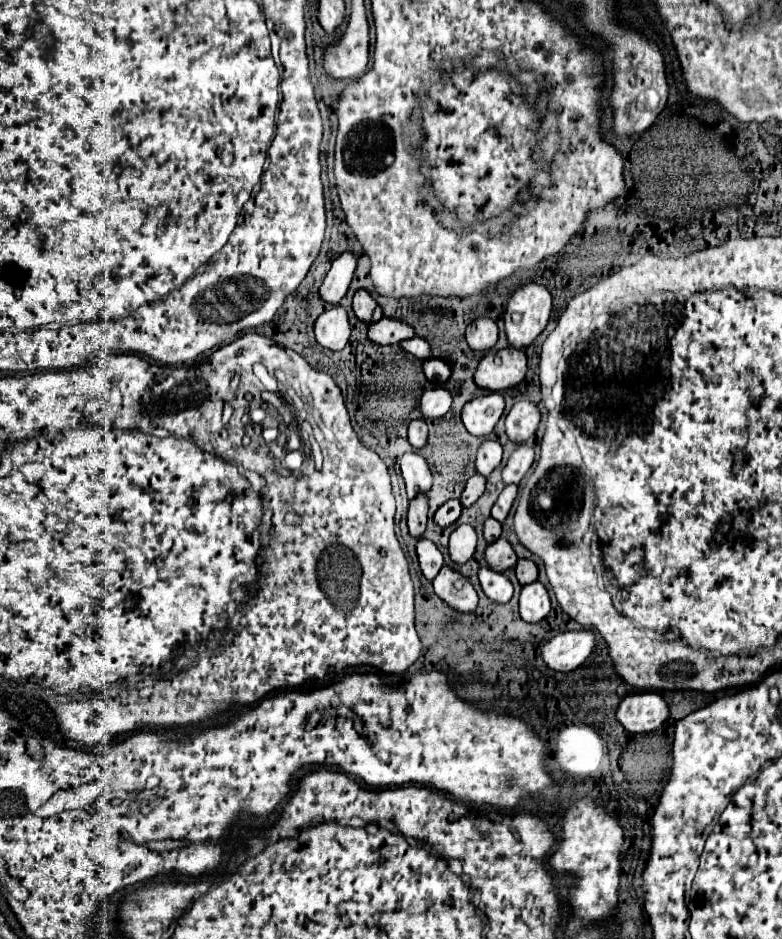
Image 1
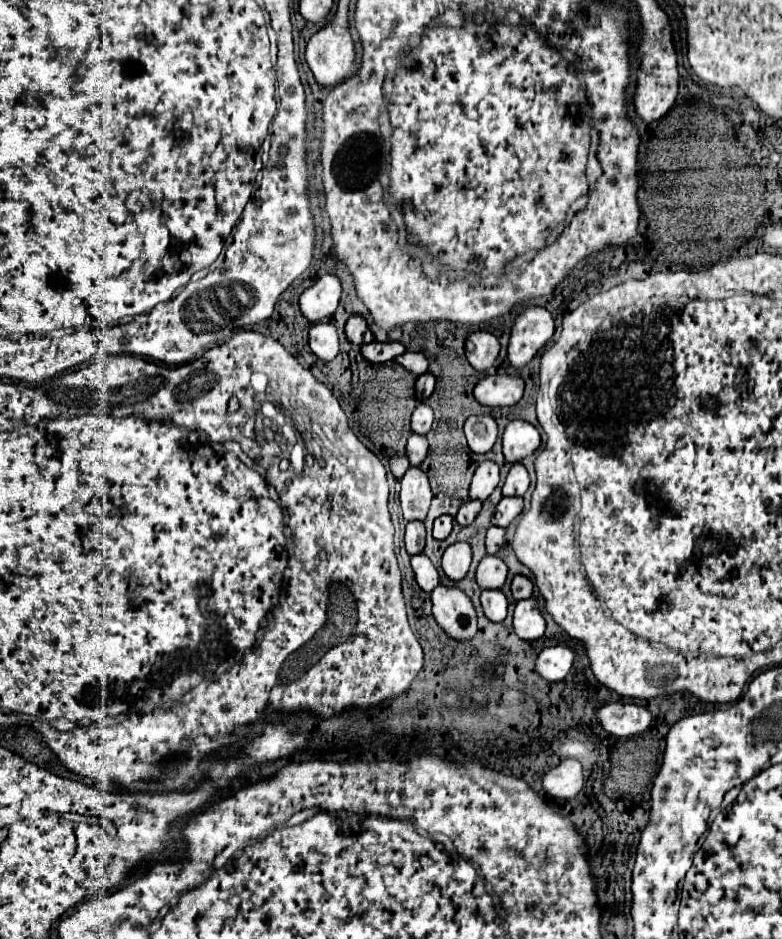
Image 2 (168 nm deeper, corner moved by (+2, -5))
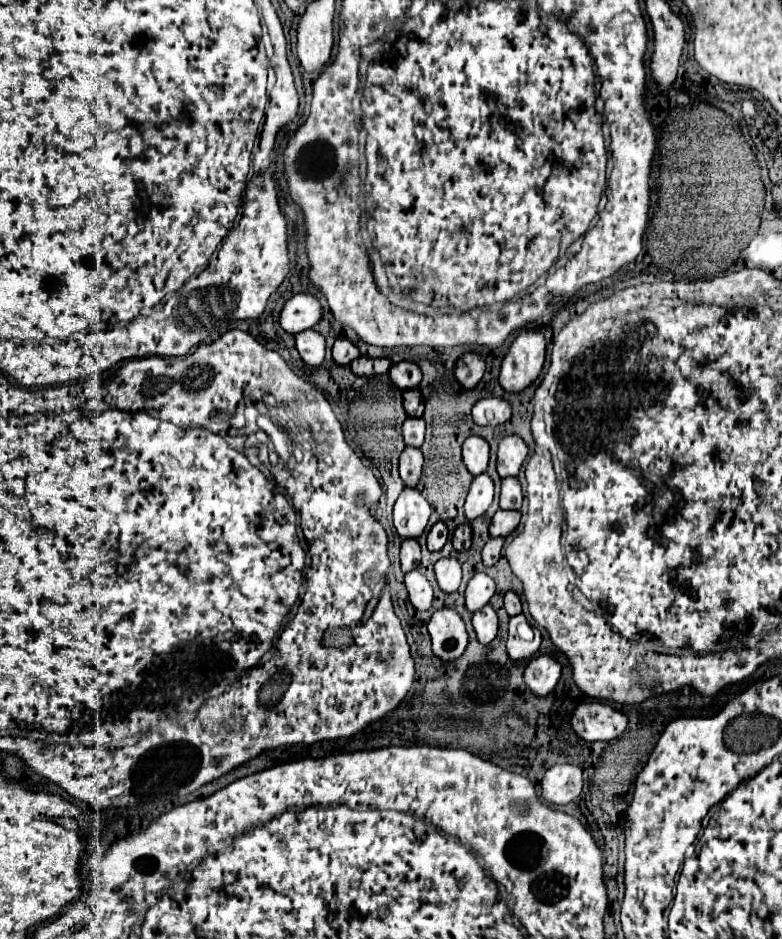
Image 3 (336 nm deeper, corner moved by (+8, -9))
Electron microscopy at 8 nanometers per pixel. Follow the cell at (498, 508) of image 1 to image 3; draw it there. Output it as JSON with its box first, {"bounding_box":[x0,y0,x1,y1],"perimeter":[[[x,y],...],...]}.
{"bounding_box":[489,509,521,537],"perimeter":[[[499,509],[493,515],[493,521],[489,525],[489,533],[493,537],[507,537],[519,525],[519,519],[521,519],[519,511],[503,511],[503,509]]]}

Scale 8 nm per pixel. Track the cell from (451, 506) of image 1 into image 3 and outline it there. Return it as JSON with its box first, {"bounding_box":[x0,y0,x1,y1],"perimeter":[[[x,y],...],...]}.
{"bounding_box":[427,521,447,551],"perimeter":[[[437,521],[427,535],[427,549],[429,551],[441,551],[445,541],[447,541],[447,527],[443,521]]]}

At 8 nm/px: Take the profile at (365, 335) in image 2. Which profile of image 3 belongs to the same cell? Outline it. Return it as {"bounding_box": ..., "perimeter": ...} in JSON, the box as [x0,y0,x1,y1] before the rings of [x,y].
{"bounding_box":[333,337,359,365],"perimeter":[[[339,337],[333,345],[333,359],[339,365],[349,365],[353,359],[359,357],[359,349],[353,341],[349,341],[347,337]]]}

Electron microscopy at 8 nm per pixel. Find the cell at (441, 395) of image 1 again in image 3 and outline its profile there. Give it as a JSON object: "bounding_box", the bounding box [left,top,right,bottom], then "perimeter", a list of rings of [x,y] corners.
{"bounding_box":[403,417,425,447],"perimeter":[[[407,417],[407,421],[403,423],[403,437],[405,445],[421,447],[425,437],[425,421],[421,417]]]}

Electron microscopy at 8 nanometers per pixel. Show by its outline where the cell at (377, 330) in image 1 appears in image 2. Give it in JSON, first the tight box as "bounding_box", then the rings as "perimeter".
{"bounding_box":[361,341,405,363],"perimeter":[[[397,341],[393,343],[367,343],[361,347],[361,355],[369,361],[369,363],[387,363],[391,359],[395,359],[397,355],[403,355],[405,347]]]}

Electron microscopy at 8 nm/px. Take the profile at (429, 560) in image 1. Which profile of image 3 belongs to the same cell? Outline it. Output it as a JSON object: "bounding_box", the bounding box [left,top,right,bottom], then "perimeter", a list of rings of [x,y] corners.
{"bounding_box":[405,569,433,611],"perimeter":[[[413,569],[413,571],[409,571],[405,575],[405,585],[407,585],[409,599],[411,599],[411,603],[413,603],[415,609],[419,609],[419,611],[431,609],[433,587],[431,587],[431,583],[427,581],[427,577],[419,569]]]}

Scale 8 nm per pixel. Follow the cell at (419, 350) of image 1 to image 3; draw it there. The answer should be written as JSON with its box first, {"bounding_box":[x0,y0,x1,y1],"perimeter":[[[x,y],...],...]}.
{"bounding_box":[389,361,421,389],"perimeter":[[[401,361],[391,365],[389,377],[399,389],[413,389],[421,383],[421,369],[411,361]]]}

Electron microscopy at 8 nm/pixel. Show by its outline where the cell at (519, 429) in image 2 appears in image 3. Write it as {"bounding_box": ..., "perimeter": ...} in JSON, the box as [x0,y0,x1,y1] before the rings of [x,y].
{"bounding_box":[497,435,529,477],"perimeter":[[[507,435],[499,441],[499,451],[497,451],[497,473],[499,477],[509,477],[509,475],[519,475],[519,469],[523,461],[527,459],[529,447],[527,443],[517,437],[517,435]]]}

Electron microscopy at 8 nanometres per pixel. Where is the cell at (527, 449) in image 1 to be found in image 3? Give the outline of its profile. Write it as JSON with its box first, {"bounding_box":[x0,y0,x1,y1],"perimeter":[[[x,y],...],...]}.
{"bounding_box":[499,477,523,509],"perimeter":[[[505,477],[501,481],[501,495],[499,495],[499,505],[501,509],[521,509],[523,493],[521,493],[521,483],[517,477]]]}

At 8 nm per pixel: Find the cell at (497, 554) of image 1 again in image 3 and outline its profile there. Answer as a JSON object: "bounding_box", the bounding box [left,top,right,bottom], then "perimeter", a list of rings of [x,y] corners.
{"bounding_box":[465,573,495,613],"perimeter":[[[475,573],[465,589],[465,607],[475,613],[495,595],[495,581],[487,573]]]}

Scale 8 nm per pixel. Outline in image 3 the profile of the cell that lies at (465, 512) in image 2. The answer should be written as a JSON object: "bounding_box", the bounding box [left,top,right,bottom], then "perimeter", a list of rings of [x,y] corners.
{"bounding_box":[453,523,471,551],"perimeter":[[[469,523],[457,525],[457,529],[453,533],[453,547],[457,551],[463,551],[463,549],[471,547],[471,525]]]}

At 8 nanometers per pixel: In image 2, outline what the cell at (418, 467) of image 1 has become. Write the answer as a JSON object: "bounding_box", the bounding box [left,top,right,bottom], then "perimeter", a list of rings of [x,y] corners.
{"bounding_box":[399,467,433,521],"perimeter":[[[409,467],[405,477],[401,479],[401,493],[399,493],[405,521],[425,521],[431,497],[433,493],[427,475],[419,467]]]}

